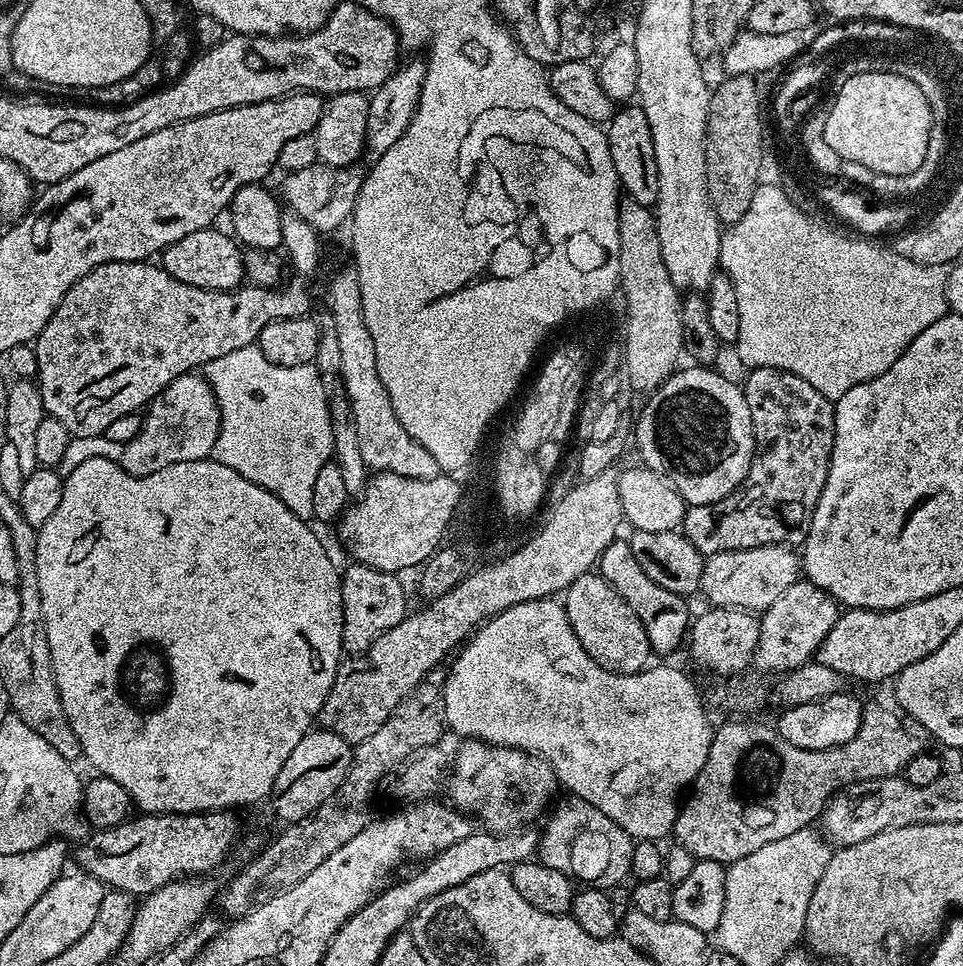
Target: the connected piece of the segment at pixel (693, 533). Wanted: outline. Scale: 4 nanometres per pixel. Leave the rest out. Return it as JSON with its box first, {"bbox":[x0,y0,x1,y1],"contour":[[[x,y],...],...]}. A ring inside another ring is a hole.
{"bbox":[684,368,836,558],"contour":[[[753,368],[747,375],[742,380],[742,387],[746,406],[750,406],[750,418],[756,439],[756,455],[752,457],[748,476],[725,500],[713,504],[693,504],[684,513],[684,537],[694,542],[696,549],[706,558],[719,552],[744,552],[747,548],[771,544],[803,545],[830,470],[836,429],[836,409],[833,401],[827,400],[821,392],[814,390],[810,382],[798,378],[798,374],[784,372],[780,368]]]}

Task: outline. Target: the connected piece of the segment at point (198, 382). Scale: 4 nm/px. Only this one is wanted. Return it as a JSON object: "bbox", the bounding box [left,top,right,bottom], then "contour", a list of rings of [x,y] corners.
{"bbox":[118,374,220,476],"contour":[[[189,374],[171,380],[164,391],[147,405],[140,433],[120,449],[118,463],[131,476],[154,474],[178,462],[194,462],[211,457],[216,436],[220,433],[220,407],[208,381],[200,374]]]}

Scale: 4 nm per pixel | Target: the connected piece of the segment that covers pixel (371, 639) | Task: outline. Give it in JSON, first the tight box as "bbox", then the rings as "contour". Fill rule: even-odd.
{"bbox":[340,563,409,654],"contour":[[[349,563],[348,569],[343,569],[340,578],[340,589],[342,590],[342,642],[343,651],[348,654],[359,654],[367,650],[386,630],[394,630],[398,622],[402,622],[404,617],[409,615],[408,596],[404,593],[404,584],[399,575],[395,572],[383,572],[377,568],[371,568],[365,564]]]}

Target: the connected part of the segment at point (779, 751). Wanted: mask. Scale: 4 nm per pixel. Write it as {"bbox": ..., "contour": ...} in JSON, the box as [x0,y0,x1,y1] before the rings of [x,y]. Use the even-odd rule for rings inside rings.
{"bbox":[674,703,922,866],"contour":[[[865,703],[862,724],[858,732],[854,734],[854,738],[850,738],[850,742],[846,742],[842,746],[834,746],[830,750],[798,750],[798,746],[790,746],[790,742],[786,742],[769,725],[768,728],[764,724],[724,724],[721,728],[719,725],[712,738],[710,754],[706,754],[706,762],[702,766],[702,770],[690,785],[691,791],[694,790],[696,793],[688,801],[685,799],[682,807],[677,811],[674,829],[675,843],[682,845],[697,860],[713,860],[727,866],[733,864],[738,858],[746,858],[746,854],[754,854],[754,850],[766,846],[766,842],[778,842],[778,838],[786,838],[798,830],[809,827],[813,822],[819,821],[824,814],[824,807],[841,790],[851,789],[852,785],[863,780],[885,780],[887,776],[900,776],[904,767],[910,762],[910,758],[914,758],[921,752],[922,744],[921,741],[910,738],[910,734],[906,734],[900,716],[895,711],[893,712],[888,708],[883,708],[880,704]]]}

